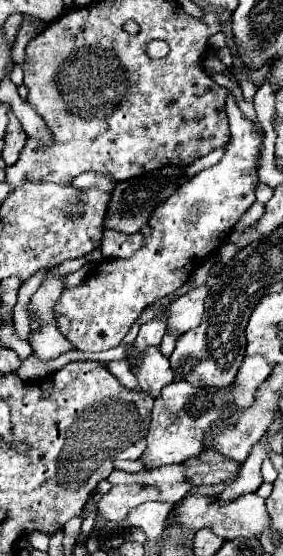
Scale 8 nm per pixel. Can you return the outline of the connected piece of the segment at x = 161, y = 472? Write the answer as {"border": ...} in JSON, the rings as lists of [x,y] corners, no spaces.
{"border":[[[166,465],[154,471],[138,471],[138,473],[126,473],[126,471],[114,471],[108,481],[118,485],[118,483],[126,483],[126,485],[154,485],[160,491],[160,501],[164,503],[176,503],[180,501],[184,495],[188,495],[194,487],[184,479],[186,469],[184,465]]]}

